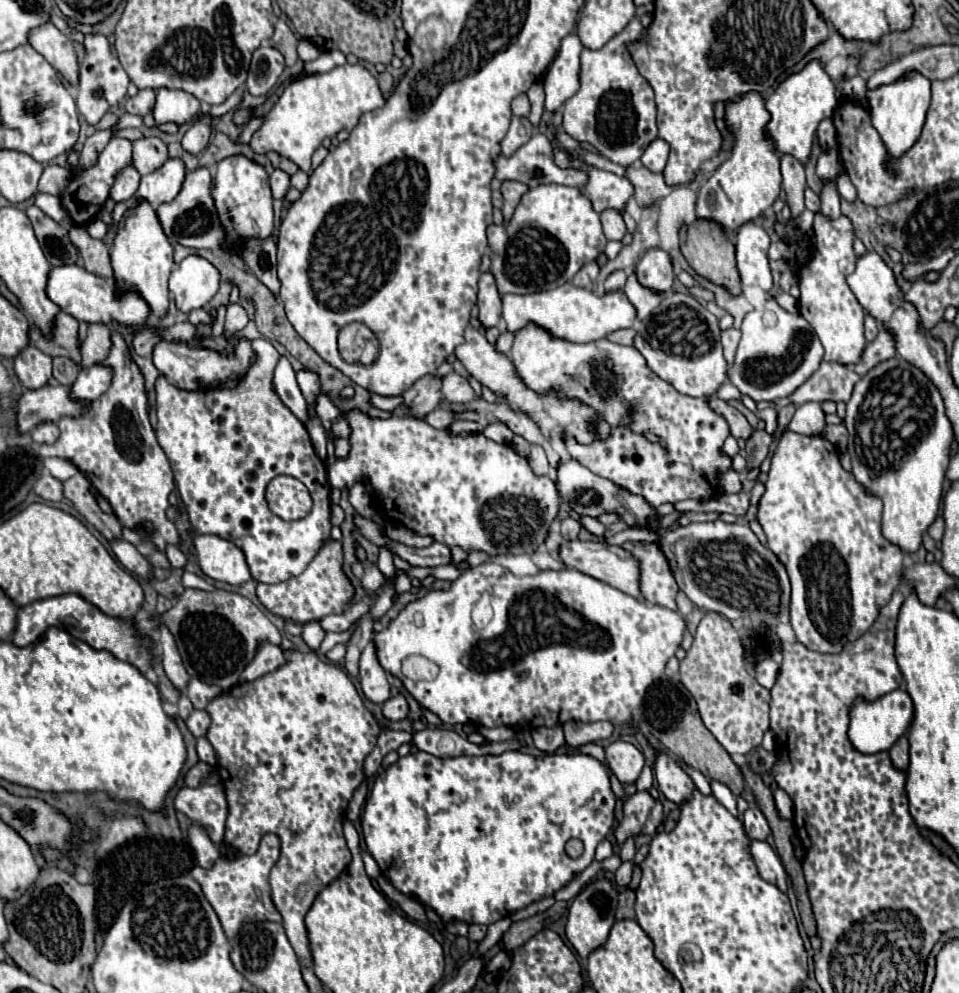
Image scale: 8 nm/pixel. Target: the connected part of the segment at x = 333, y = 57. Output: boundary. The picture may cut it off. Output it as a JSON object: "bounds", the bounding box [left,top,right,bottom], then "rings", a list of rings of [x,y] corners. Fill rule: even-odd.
{"bounds":[303,50,345,74],"rings":[[[333,50],[333,52],[323,52],[317,60],[313,62],[305,62],[303,66],[303,74],[323,74],[323,72],[329,72],[337,66],[343,66],[345,64],[345,54],[339,52],[339,50]]]}

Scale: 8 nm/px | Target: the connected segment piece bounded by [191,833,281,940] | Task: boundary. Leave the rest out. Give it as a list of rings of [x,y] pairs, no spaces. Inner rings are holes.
[[[266,834],[260,841],[259,850],[252,856],[237,856],[233,860],[219,858],[211,870],[203,870],[195,866],[191,870],[193,878],[201,884],[205,898],[217,912],[221,926],[231,940],[239,928],[249,922],[249,920],[271,920],[271,922],[281,922],[281,916],[277,908],[271,902],[271,892],[269,892],[269,870],[277,862],[280,856],[280,840],[275,834]]]

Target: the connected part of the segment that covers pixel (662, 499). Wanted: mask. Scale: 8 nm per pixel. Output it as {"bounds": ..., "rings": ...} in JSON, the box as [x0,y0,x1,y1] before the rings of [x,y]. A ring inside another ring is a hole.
{"bounds":[509,324,731,508],"rings":[[[529,324],[529,326],[525,326],[523,330],[519,330],[519,332],[515,334],[515,342],[513,342],[513,348],[511,348],[509,356],[511,356],[511,362],[515,364],[515,370],[519,372],[519,378],[521,378],[523,384],[527,384],[527,388],[531,388],[533,392],[539,392],[539,394],[557,394],[561,400],[579,400],[581,404],[587,404],[589,408],[593,408],[593,412],[597,414],[599,420],[609,422],[609,426],[611,426],[609,436],[603,438],[603,440],[595,438],[591,444],[579,444],[577,440],[571,440],[571,436],[563,436],[563,442],[565,442],[567,452],[569,452],[575,460],[579,460],[583,466],[587,466],[591,472],[595,472],[597,476],[615,482],[619,488],[627,488],[629,492],[635,492],[635,494],[643,496],[643,498],[647,500],[647,504],[651,504],[653,508],[659,506],[659,504],[667,504],[667,502],[669,502],[669,504],[675,504],[675,502],[687,500],[687,498],[691,498],[691,500],[705,500],[705,502],[707,502],[707,500],[713,498],[713,494],[715,494],[715,496],[719,494],[719,478],[721,478],[723,472],[729,472],[729,470],[731,470],[731,458],[723,452],[723,442],[725,442],[727,436],[729,436],[729,424],[727,424],[727,420],[723,420],[723,416],[719,416],[719,414],[709,406],[709,398],[683,396],[683,394],[679,394],[675,388],[671,388],[671,384],[667,384],[665,380],[661,380],[659,376],[655,376],[655,374],[647,368],[645,358],[639,354],[637,348],[613,344],[613,342],[609,342],[607,338],[601,338],[601,340],[595,340],[595,342],[587,342],[587,344],[573,344],[573,342],[557,340],[557,338],[549,336],[543,328],[535,326],[535,324]],[[645,432],[653,432],[655,436],[661,438],[661,442],[651,442],[649,438],[645,438]]]}

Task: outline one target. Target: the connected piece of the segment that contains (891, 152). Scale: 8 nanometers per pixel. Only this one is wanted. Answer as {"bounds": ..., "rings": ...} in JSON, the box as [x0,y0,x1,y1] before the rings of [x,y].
{"bounds":[867,74,931,162],"rings":[[[907,74],[903,80],[891,86],[879,86],[877,90],[867,92],[871,104],[871,124],[879,132],[885,148],[887,148],[887,162],[899,160],[903,152],[907,152],[921,136],[925,114],[931,104],[931,82],[921,74]]]}

